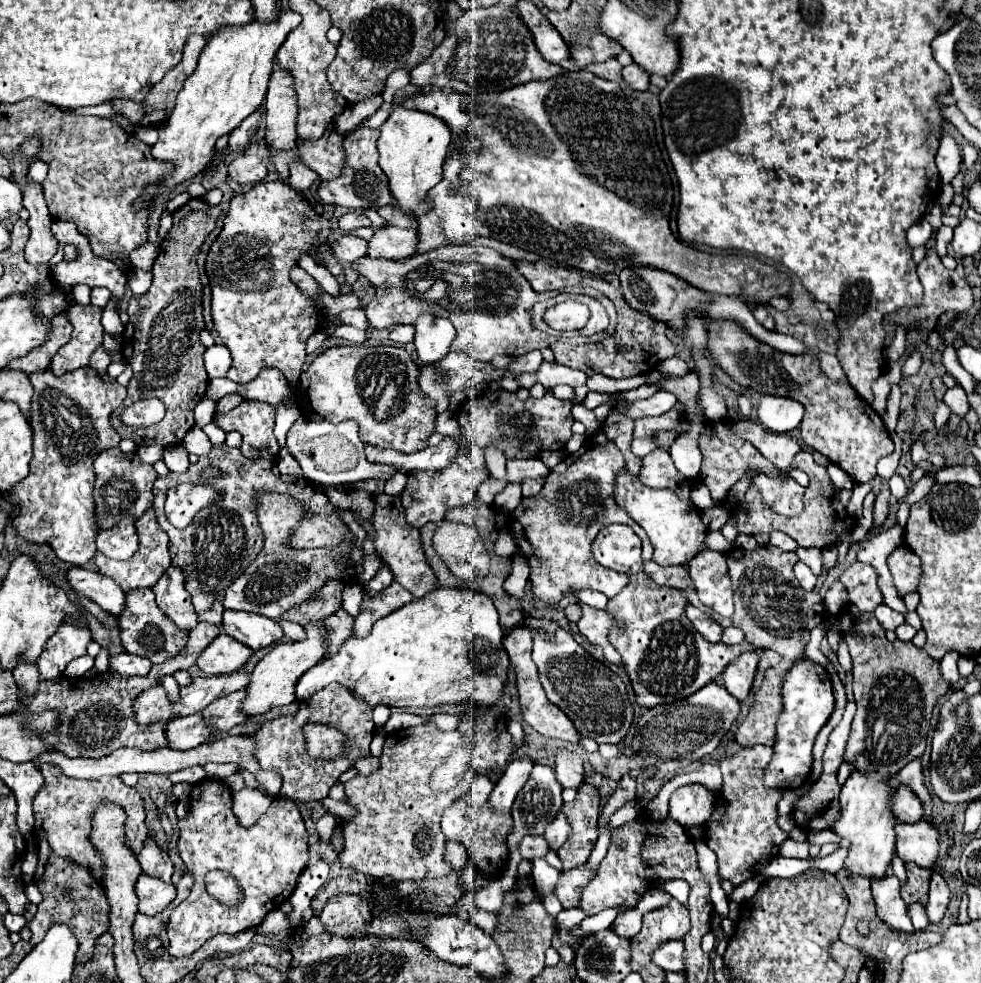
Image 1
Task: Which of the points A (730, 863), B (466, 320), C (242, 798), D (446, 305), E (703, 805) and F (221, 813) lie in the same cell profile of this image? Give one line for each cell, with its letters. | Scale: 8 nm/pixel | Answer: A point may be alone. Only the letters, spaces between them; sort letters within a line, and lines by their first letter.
A
B D
C
E
F

